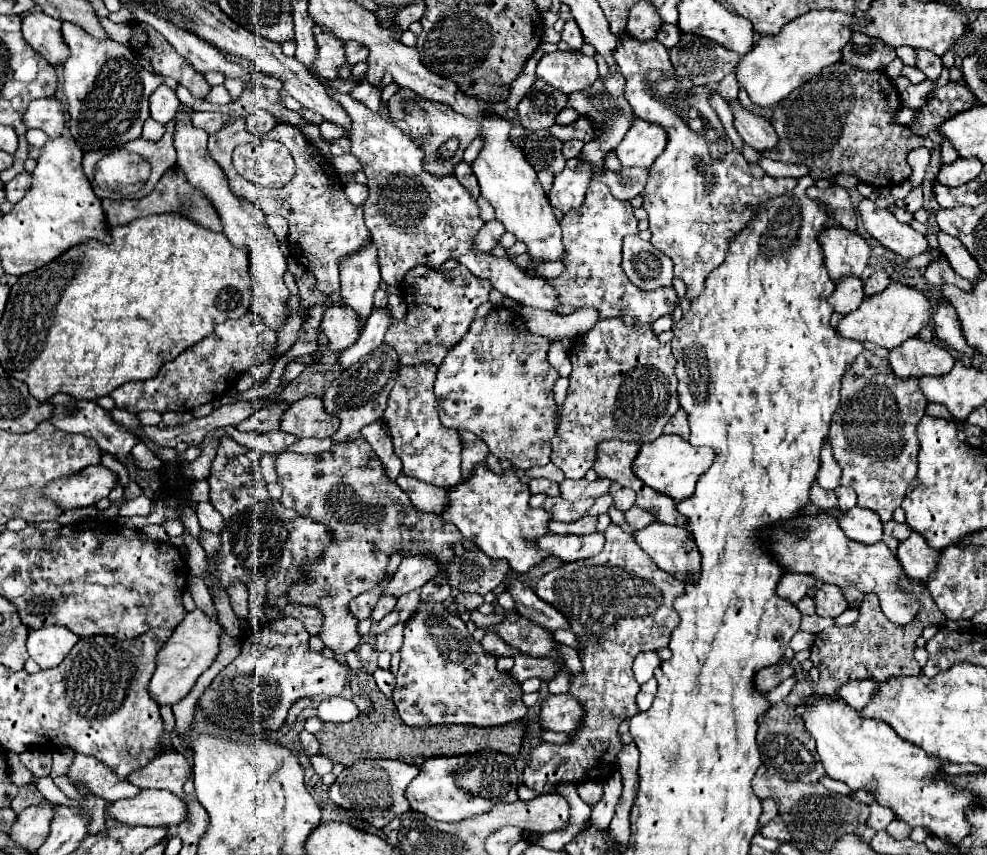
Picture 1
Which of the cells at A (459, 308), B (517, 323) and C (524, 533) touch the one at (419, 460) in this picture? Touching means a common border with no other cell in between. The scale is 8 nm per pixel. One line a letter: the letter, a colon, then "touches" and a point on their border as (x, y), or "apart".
A: touches (421, 363)
B: touches (437, 403)
C: touches (453, 485)

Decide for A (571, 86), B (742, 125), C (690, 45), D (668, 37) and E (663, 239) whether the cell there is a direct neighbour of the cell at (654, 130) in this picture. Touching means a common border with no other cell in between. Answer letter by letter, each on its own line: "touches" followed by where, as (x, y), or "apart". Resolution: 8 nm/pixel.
A: apart
B: apart
C: apart
D: apart
E: touches (666, 133)

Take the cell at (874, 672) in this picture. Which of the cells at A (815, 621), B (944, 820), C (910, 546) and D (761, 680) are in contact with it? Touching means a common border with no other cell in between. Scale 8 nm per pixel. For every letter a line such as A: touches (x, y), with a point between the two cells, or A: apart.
A: touches (823, 629)
B: touches (822, 694)
C: touches (914, 580)
D: apart

